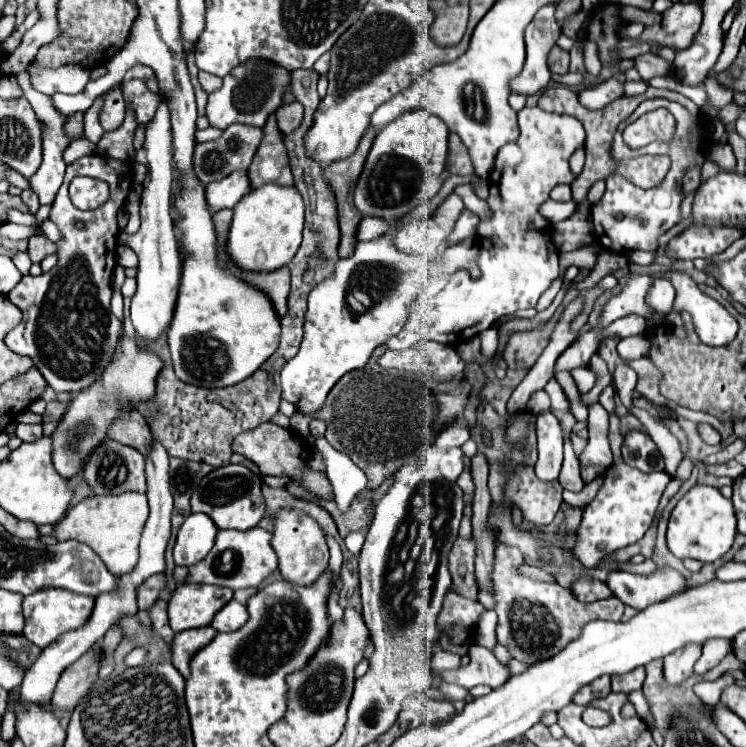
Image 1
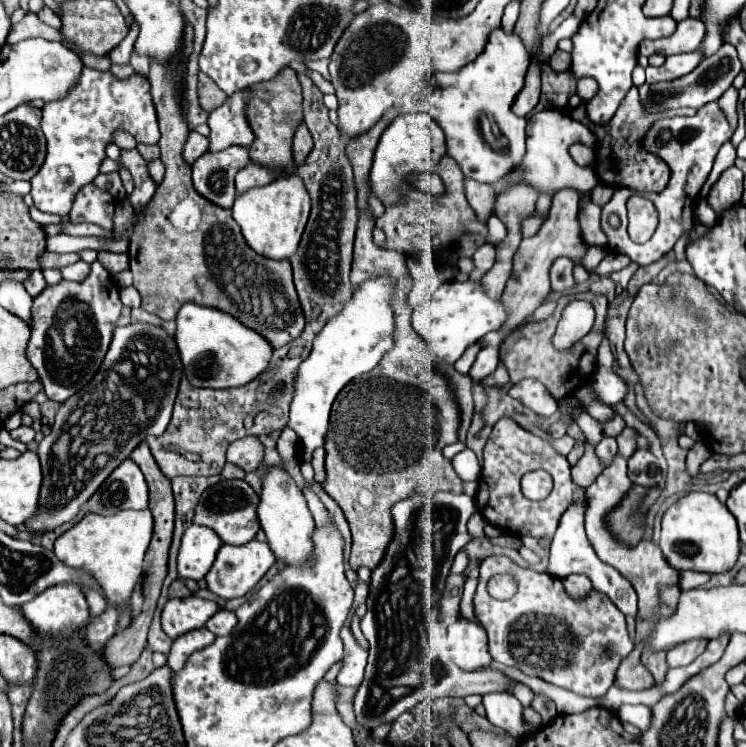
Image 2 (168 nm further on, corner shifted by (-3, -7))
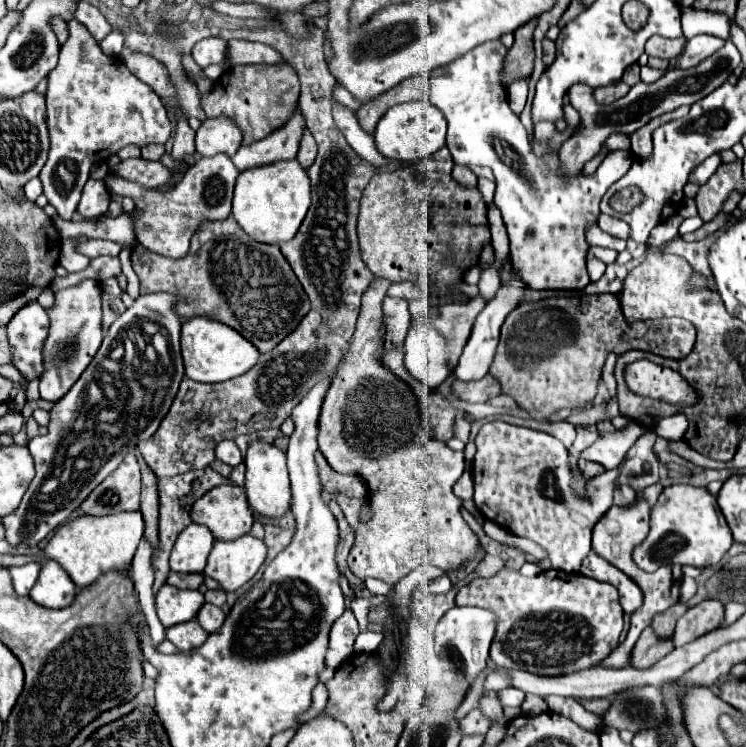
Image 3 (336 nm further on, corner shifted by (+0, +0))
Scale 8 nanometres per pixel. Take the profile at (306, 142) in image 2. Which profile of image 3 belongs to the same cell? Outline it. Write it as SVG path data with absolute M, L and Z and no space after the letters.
M303 130L303 136L301 136L301 142L299 142L299 152L297 152L297 162L299 162L303 168L309 168L311 162L315 160L315 156L317 156L315 138L311 136L309 130Z

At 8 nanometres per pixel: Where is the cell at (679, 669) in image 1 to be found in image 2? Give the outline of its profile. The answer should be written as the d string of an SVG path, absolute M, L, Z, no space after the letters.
M692 639L686 643L678 643L668 651L668 665L670 667L684 667L690 661L694 661L704 649L706 649L706 639Z

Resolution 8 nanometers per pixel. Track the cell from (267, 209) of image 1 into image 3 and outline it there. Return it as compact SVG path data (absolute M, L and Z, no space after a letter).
M297 160L275 162L261 168L251 168L239 174L233 196L233 218L241 228L259 242L279 244L291 240L311 204L309 176Z

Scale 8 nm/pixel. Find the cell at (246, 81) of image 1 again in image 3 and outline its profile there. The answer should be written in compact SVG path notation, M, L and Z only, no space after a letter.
M217 116L217 118L207 118L201 128L197 130L195 138L195 148L199 156L215 156L217 152L225 152L233 156L237 148L241 146L243 132L239 126L229 120L229 116Z

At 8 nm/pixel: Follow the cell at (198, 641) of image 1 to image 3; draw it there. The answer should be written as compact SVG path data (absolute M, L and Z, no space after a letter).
M189 620L167 628L167 640L171 640L179 652L187 652L201 646L207 640L207 636L209 634L199 626L197 620Z

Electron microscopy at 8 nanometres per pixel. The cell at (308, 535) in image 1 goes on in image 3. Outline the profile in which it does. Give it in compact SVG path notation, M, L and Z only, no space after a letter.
M253 442L245 454L245 492L249 506L255 514L265 516L269 520L283 518L291 508L291 486L289 486L289 472L285 464L285 452L275 448L267 442Z

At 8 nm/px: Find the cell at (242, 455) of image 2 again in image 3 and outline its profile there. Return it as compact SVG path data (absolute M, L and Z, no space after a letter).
M223 440L223 442L219 442L217 448L215 448L215 454L217 454L217 458L219 458L221 462L225 462L225 464L229 464L229 466L237 466L237 464L243 462L241 450L239 450L239 446L235 444L235 440Z

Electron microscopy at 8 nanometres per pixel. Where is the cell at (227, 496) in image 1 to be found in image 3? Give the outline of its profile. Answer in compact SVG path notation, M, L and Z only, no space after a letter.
M221 484L193 504L191 520L207 526L215 540L237 540L249 534L255 516L247 504L243 486Z

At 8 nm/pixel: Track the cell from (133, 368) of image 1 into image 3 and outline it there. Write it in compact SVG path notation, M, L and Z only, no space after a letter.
M147 294L139 296L131 308L127 308L105 332L103 344L97 350L95 358L83 372L83 376L71 386L71 390L63 396L63 400L55 402L49 420L49 432L45 436L35 436L29 440L29 452L35 460L35 478L25 492L21 506L3 518L3 526L7 528L7 540L11 544L29 544L37 546L49 532L61 526L79 504L95 490L97 484L111 474L123 456L135 450L137 442L143 438L151 438L165 414L169 412L173 398L179 390L181 378L185 374L181 350L179 350L179 330L181 320L173 312L175 296L171 294Z

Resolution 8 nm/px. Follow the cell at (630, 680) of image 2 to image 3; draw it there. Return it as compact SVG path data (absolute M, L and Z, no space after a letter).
M645 628L631 652L631 668L649 668L673 650L671 640L657 640L651 628Z

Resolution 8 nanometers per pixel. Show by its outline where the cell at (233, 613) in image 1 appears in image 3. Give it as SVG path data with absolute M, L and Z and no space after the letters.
M205 604L205 606L199 610L199 614L197 614L197 622L199 622L199 624L203 626L203 630L207 630L209 634L215 632L215 630L219 630L221 624L223 624L223 620L225 620L223 610L217 608L217 606L213 606L213 604Z

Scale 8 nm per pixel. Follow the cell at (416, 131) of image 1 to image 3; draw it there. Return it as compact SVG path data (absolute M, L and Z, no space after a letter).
M405 102L397 104L391 108L377 124L375 130L375 148L393 160L405 160L405 162L415 162L429 158L437 150L445 146L445 132L447 132L447 122L445 116L431 106L429 102Z

